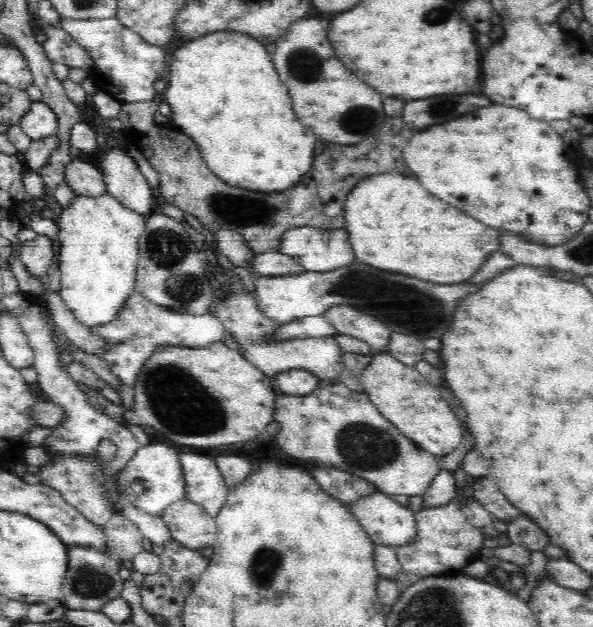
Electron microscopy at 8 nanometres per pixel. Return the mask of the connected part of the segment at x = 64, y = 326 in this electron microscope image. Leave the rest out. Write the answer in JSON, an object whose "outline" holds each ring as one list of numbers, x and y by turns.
{"outline":[[44,290,46,305,49,306,51,318,58,330,64,334,71,345,75,345,80,351,88,355,106,353,106,343,92,332,90,326,78,321,66,302,60,297,59,292]]}

